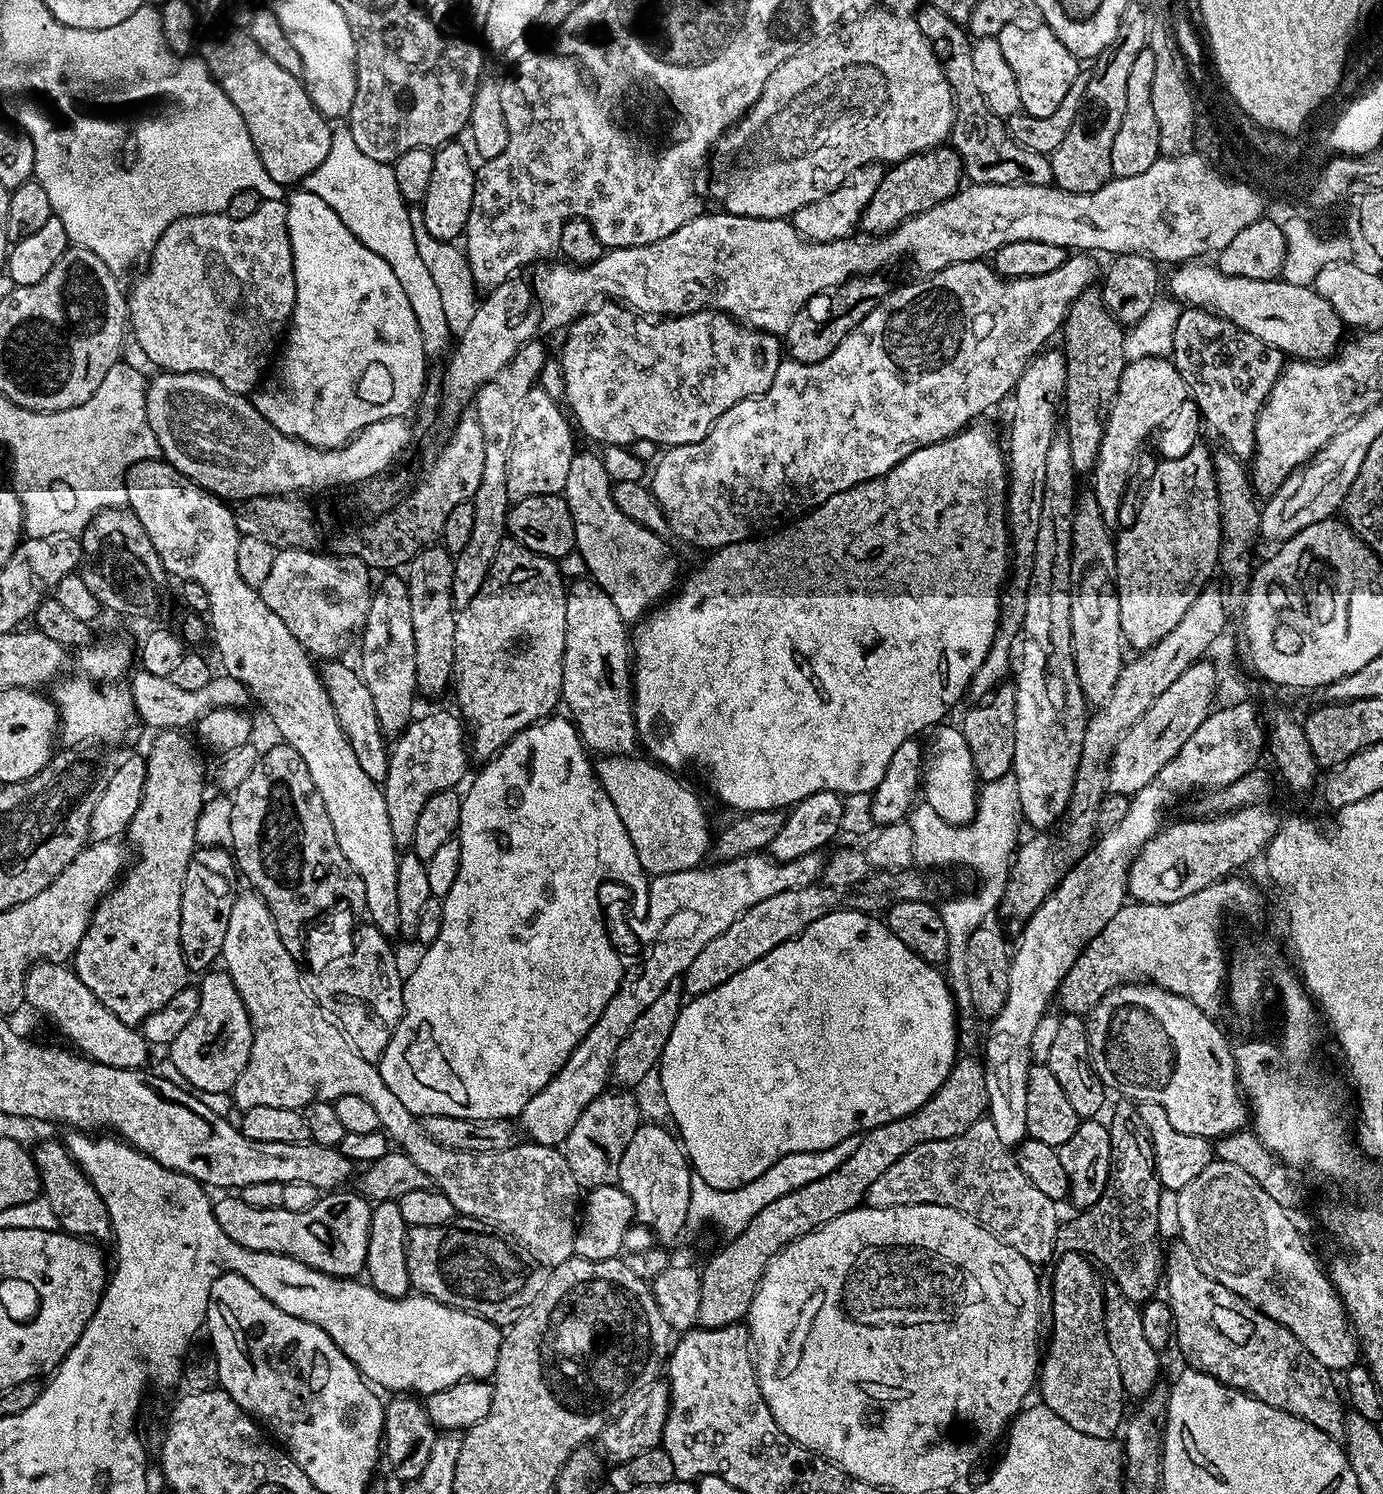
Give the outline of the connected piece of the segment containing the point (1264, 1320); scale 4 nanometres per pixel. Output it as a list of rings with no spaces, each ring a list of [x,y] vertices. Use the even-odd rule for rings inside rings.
[[[1182,1239],[1173,1240],[1173,1244],[1168,1248],[1168,1258],[1166,1254],[1162,1264],[1162,1276],[1166,1281],[1166,1288],[1168,1284],[1166,1299],[1176,1323],[1174,1344],[1175,1347],[1180,1347],[1180,1352],[1188,1363],[1185,1365],[1189,1369],[1210,1374],[1210,1378],[1226,1386],[1247,1392],[1249,1396],[1266,1402],[1266,1406],[1274,1406],[1286,1414],[1302,1418],[1327,1436],[1343,1441],[1346,1408],[1342,1403],[1341,1389],[1339,1392],[1335,1382],[1332,1381],[1334,1379],[1332,1369],[1322,1366],[1322,1362],[1318,1362],[1318,1358],[1314,1358],[1314,1354],[1310,1354],[1310,1350],[1306,1350],[1306,1346],[1302,1346],[1302,1342],[1298,1342],[1298,1338],[1294,1338],[1294,1334],[1290,1334],[1286,1326],[1256,1311],[1241,1296],[1234,1294],[1234,1290],[1226,1290],[1222,1282],[1205,1276],[1190,1246],[1186,1246],[1186,1242]]]

